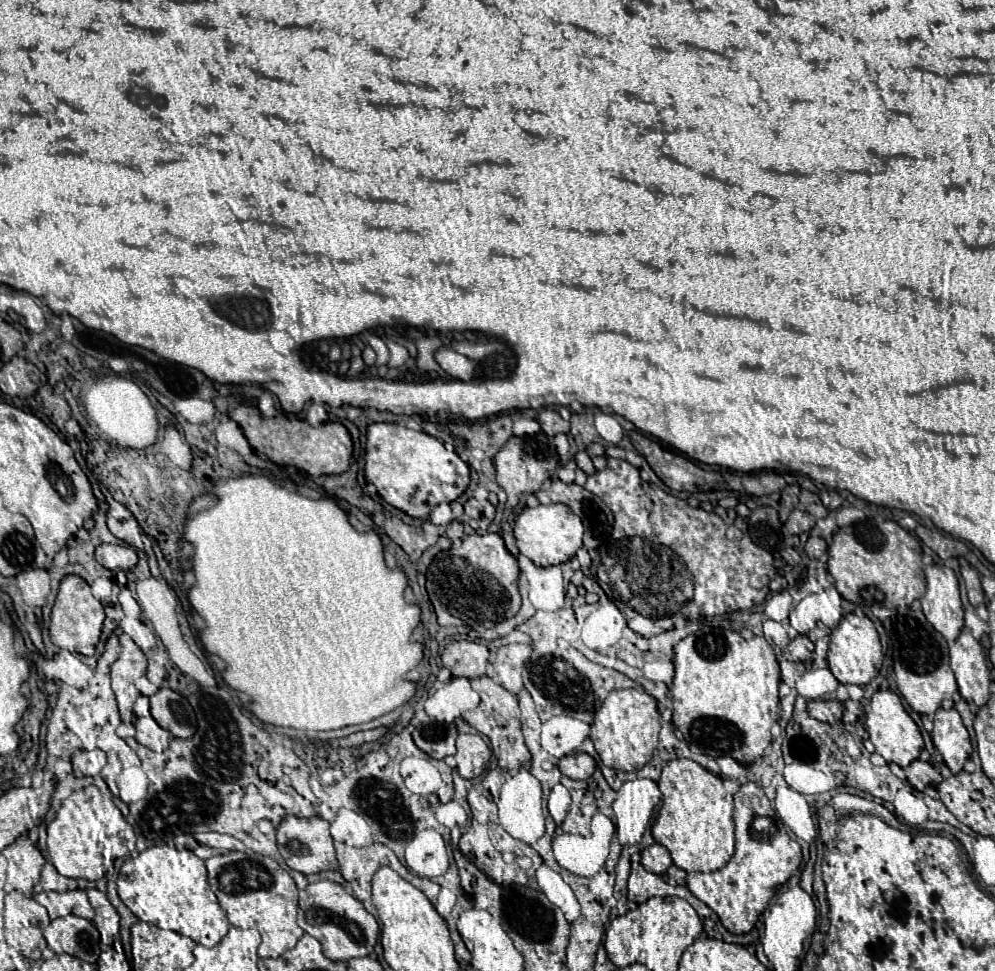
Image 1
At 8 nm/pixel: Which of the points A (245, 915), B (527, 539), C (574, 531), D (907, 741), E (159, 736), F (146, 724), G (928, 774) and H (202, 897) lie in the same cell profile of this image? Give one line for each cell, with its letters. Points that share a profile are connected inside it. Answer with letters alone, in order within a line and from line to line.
A
B C
D
E F
G
H

